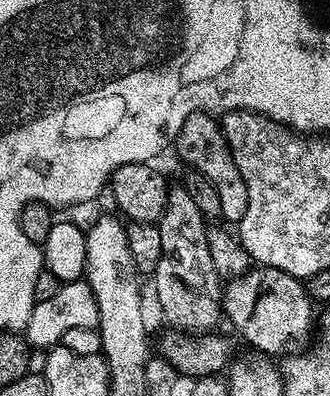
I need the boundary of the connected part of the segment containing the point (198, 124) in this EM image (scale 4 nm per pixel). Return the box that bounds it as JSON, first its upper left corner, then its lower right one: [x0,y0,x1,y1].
[174,111,250,225]

